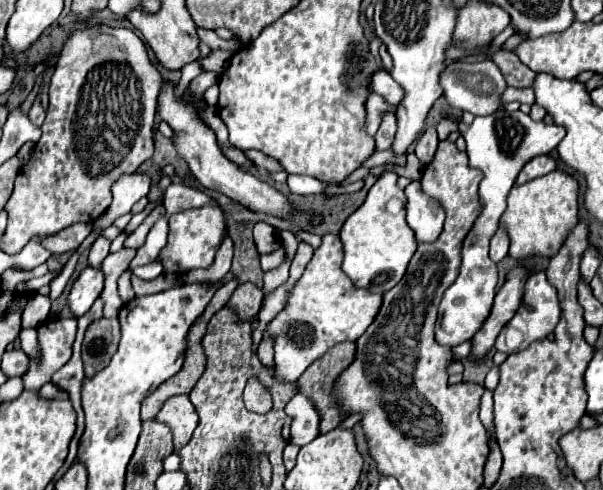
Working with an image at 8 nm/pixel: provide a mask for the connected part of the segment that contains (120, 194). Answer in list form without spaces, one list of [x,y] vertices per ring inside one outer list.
[[[134,172],[134,174],[120,176],[112,184],[112,204],[110,204],[108,212],[104,214],[104,218],[100,218],[93,223],[94,230],[98,234],[102,234],[108,226],[114,224],[114,220],[118,216],[128,214],[140,198],[148,196],[150,184],[152,184],[152,178],[150,178],[150,174],[144,174],[144,172]]]

